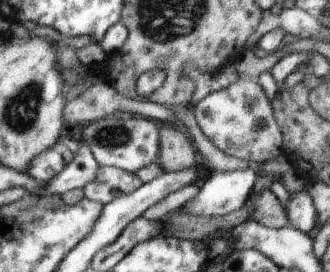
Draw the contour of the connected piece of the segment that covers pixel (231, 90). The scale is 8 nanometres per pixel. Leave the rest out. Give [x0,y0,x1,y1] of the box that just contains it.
[193,76,283,164]

